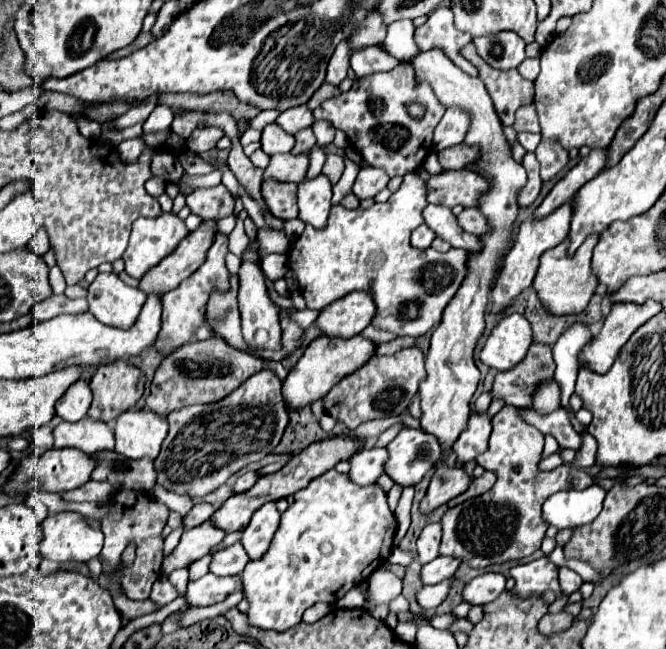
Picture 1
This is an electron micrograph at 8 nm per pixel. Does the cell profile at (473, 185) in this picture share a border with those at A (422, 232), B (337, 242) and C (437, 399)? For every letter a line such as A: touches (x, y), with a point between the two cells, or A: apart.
A: apart
B: touches (426, 193)
C: touches (482, 191)

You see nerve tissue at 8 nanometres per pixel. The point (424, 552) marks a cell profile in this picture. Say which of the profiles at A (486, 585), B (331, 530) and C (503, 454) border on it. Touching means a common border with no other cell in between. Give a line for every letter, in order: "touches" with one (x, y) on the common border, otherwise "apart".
A: apart
B: apart
C: touches (441, 538)

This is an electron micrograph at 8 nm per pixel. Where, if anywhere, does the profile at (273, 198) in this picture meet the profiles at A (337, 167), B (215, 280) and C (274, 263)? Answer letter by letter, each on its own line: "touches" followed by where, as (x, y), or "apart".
A: apart
B: apart
C: apart

